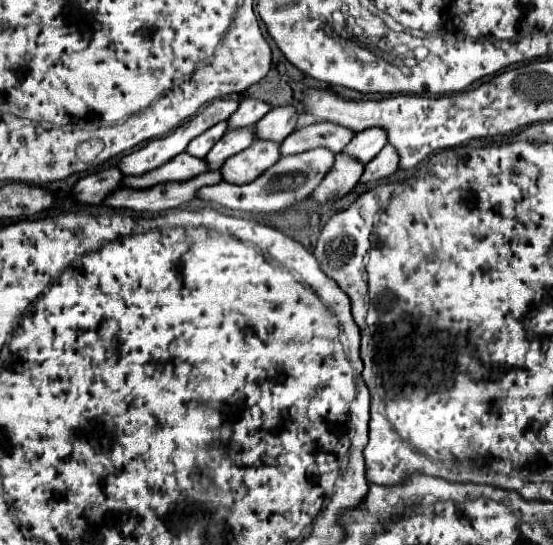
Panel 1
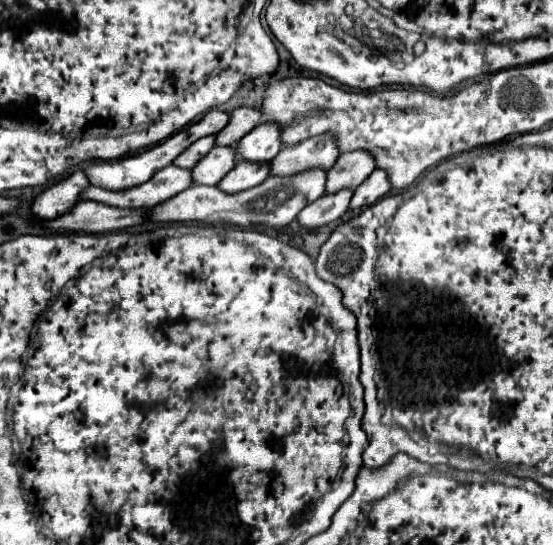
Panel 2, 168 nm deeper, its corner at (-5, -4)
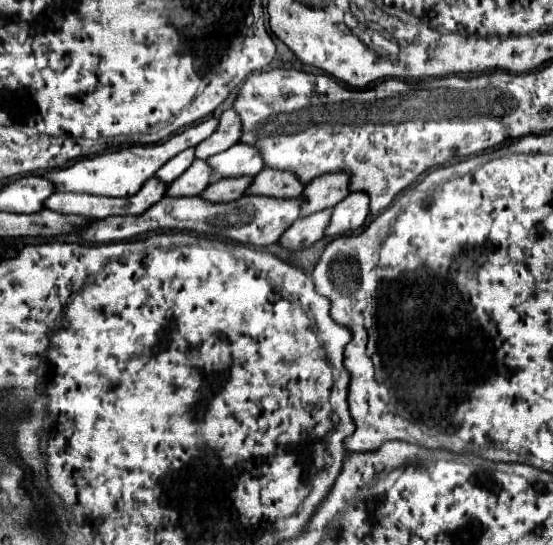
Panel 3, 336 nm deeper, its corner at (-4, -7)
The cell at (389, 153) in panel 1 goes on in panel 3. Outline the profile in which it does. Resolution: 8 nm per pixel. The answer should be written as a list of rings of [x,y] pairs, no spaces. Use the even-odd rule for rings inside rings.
[[[364,191],[350,193],[346,199],[342,199],[334,207],[326,235],[338,237],[338,235],[346,235],[346,233],[360,229],[368,217],[368,213],[370,213],[368,195],[364,195]]]

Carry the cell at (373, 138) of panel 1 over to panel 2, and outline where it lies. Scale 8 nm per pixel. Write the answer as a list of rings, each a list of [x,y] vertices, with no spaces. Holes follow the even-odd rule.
[[[347,152],[341,154],[335,166],[327,172],[325,194],[335,194],[343,188],[355,190],[371,172],[373,172],[373,156],[369,152]]]

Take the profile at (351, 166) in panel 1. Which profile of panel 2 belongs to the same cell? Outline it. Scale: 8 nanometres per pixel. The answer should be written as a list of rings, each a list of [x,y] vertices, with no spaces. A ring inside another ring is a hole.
[[[341,190],[333,196],[321,196],[297,216],[297,222],[305,230],[315,230],[325,224],[331,224],[347,212],[351,196],[353,196],[353,190]]]

